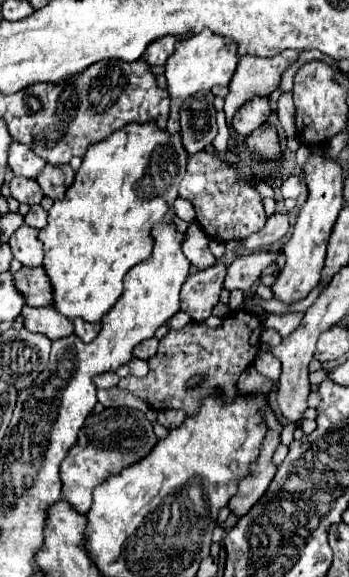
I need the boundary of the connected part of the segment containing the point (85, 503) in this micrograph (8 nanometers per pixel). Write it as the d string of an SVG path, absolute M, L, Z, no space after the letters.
M129 407L105 409L99 415L89 415L85 425L77 435L77 443L69 449L65 461L61 463L61 483L63 483L63 499L71 503L81 515L85 515L91 507L91 493L93 489L103 483L109 475L121 473L121 469L131 467L133 463L141 461L153 445L157 445L157 435L153 433L151 421L145 413Z

